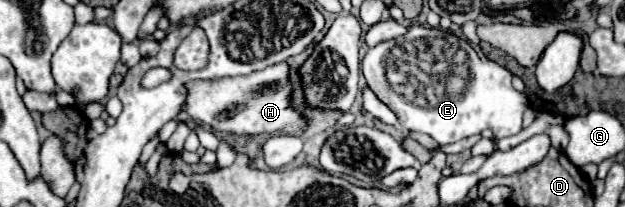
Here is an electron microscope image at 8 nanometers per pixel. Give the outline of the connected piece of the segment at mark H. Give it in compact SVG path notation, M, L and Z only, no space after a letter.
M287 63L267 67L263 71L251 73L247 77L221 79L221 81L191 81L187 83L187 113L215 133L257 137L265 133L281 135L303 135L309 127L309 117L293 109L291 105L291 81Z

